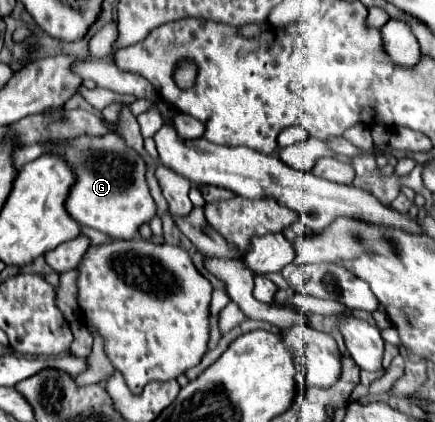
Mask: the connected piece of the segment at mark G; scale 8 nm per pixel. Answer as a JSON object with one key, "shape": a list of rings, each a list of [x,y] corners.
{"shape":[[[115,133],[105,137],[83,135],[73,141],[55,141],[55,145],[59,145],[59,155],[77,175],[65,207],[79,225],[93,227],[113,239],[131,239],[139,233],[143,223],[149,223],[157,215],[155,201],[145,181],[147,165],[121,137]]]}

